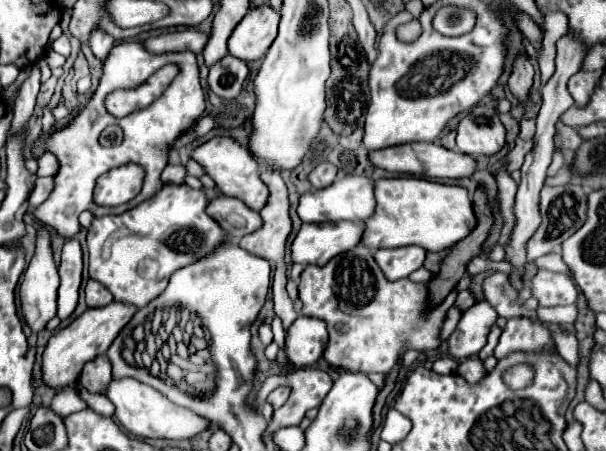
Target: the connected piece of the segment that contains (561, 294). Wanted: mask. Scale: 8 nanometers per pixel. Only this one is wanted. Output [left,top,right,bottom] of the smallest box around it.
[532,271,580,307]

